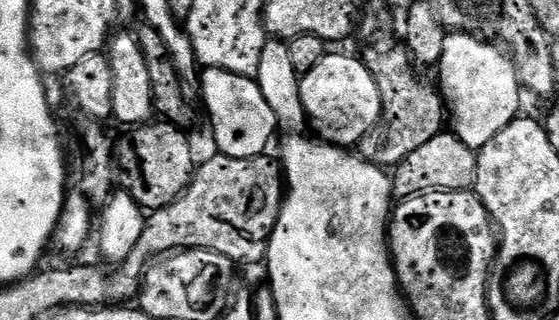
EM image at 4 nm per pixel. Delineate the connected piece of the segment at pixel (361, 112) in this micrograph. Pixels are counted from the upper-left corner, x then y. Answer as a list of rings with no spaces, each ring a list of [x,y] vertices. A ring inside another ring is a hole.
[[[328,53],[299,81],[299,96],[309,127],[324,143],[354,148],[377,125],[381,117],[381,93],[362,58]]]

